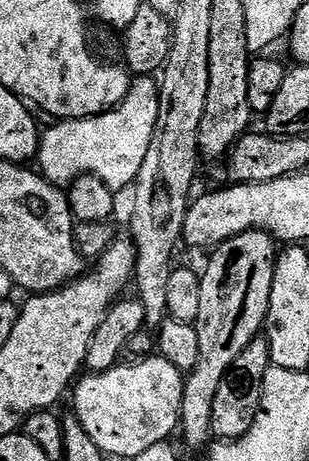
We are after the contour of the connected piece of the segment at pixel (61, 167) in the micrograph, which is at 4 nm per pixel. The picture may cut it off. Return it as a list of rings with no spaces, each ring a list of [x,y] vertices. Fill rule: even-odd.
[[[138,76],[131,81],[122,103],[113,110],[91,118],[58,120],[47,130],[45,127],[40,134],[36,159],[42,177],[59,188],[66,188],[79,174],[94,174],[115,192],[121,192],[125,186],[127,189],[138,178],[140,164],[148,156],[148,144],[160,112],[159,89],[153,77]]]

